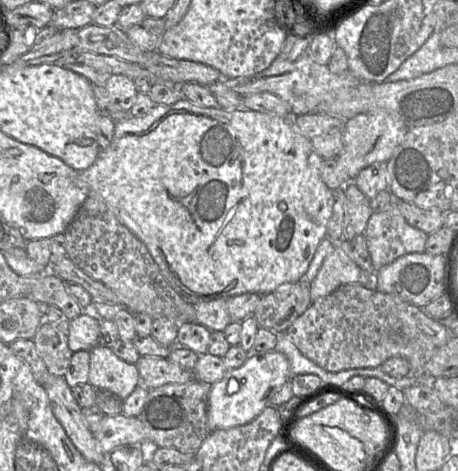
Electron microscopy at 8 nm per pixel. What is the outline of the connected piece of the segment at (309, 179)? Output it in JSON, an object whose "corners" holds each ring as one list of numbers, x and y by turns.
{"corners":[[184,97,170,105,155,105,143,117,126,116,115,123,110,145,100,151,95,162,79,172,90,193,102,197,118,220,131,231,150,252,168,283,175,283,191,297,192,305,216,299,227,299,243,293,264,295,285,283,304,276,320,242,327,237,327,225,333,212,333,195,321,178,323,158,293,125,290,117,280,117,244,107,225,110,221,107,199,107]]}

